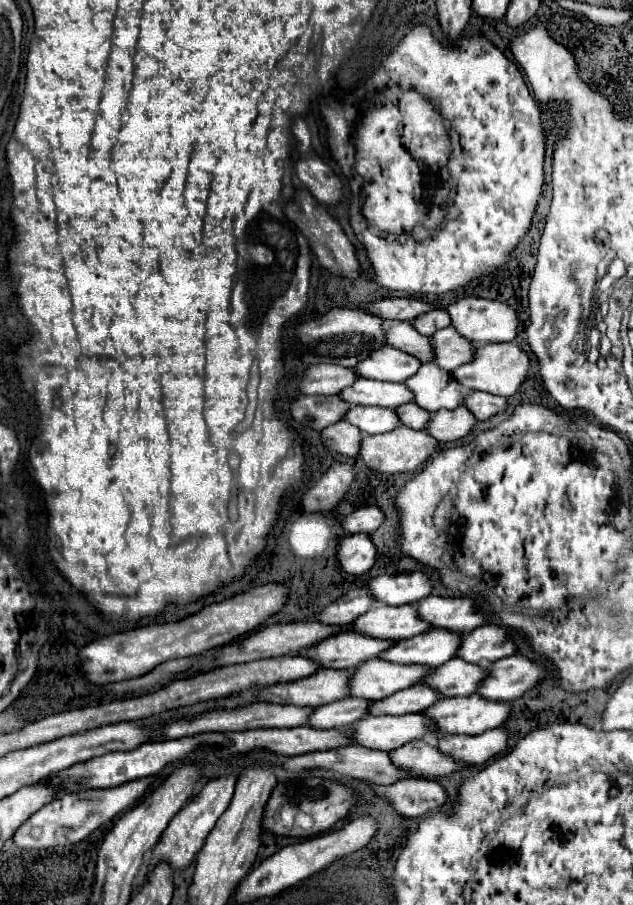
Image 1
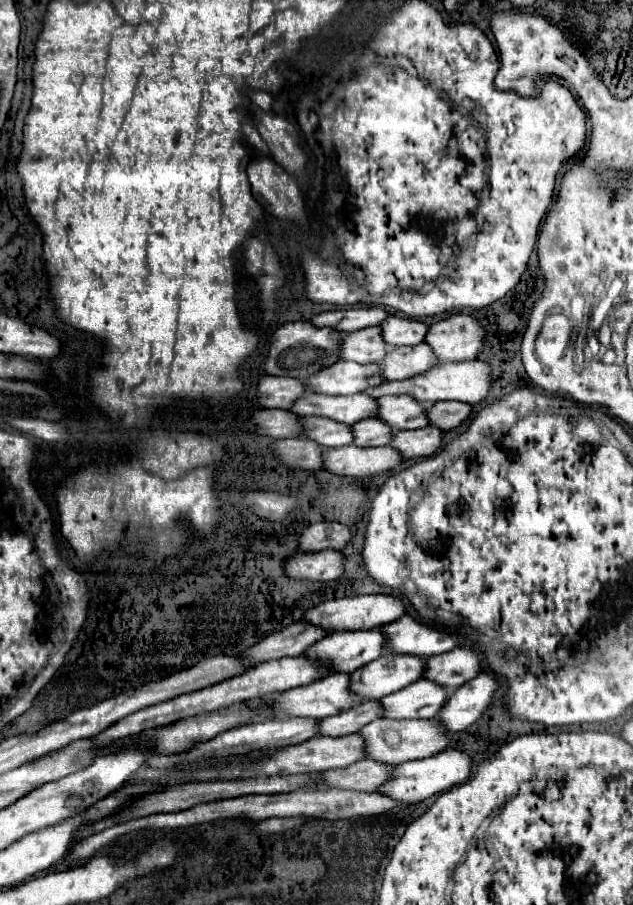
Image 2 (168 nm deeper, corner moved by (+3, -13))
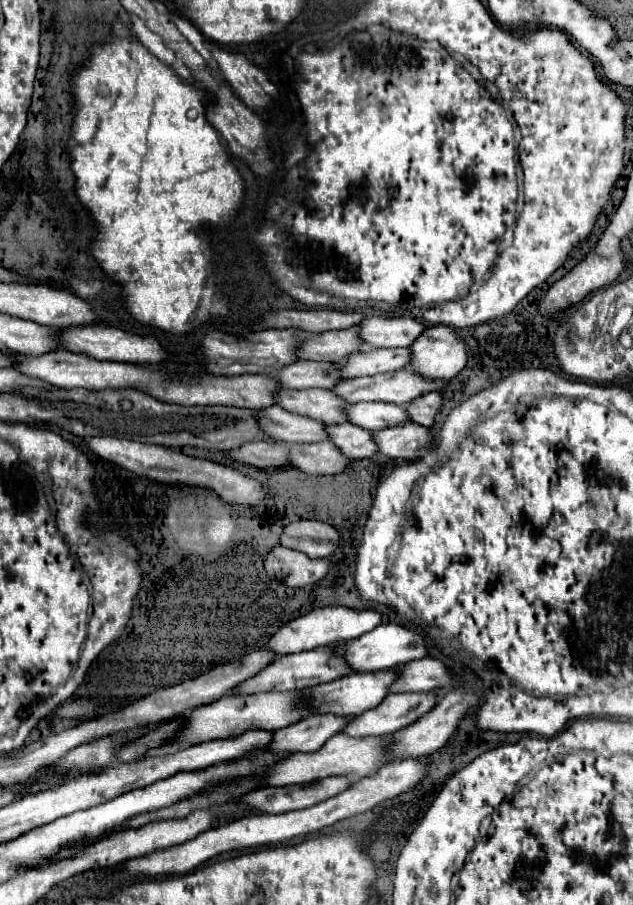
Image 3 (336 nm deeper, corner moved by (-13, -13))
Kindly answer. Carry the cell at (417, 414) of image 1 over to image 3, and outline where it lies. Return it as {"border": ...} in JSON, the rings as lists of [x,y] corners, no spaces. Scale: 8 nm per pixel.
{"border":[[[342,423],[342,425],[328,425],[326,431],[330,435],[330,441],[352,459],[366,459],[366,457],[374,457],[376,453],[380,453],[368,429]]]}

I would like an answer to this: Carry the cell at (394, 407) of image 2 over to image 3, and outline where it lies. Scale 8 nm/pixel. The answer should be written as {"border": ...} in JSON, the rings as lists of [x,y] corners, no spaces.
{"border":[[[354,403],[348,407],[348,421],[370,431],[388,429],[388,425],[410,423],[404,407],[392,403]]]}

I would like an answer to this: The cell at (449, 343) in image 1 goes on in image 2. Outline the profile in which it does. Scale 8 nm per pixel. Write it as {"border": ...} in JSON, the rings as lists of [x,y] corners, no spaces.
{"border":[[[420,343],[414,347],[396,347],[388,351],[378,365],[380,365],[380,375],[392,381],[392,379],[404,379],[404,377],[414,377],[416,373],[424,373],[424,369],[438,365],[438,361],[432,349]]]}

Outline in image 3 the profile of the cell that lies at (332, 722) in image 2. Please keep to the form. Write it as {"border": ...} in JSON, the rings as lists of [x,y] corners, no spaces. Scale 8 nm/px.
{"border":[[[332,713],[312,715],[296,725],[274,731],[274,741],[270,749],[300,753],[318,751],[328,741],[328,737],[344,731],[344,725],[348,725],[348,721],[352,721],[352,717],[332,717]]]}

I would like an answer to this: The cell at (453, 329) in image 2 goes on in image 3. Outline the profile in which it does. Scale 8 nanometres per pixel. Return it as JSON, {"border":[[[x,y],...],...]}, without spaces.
{"border":[[[434,325],[426,329],[420,339],[414,341],[410,369],[424,377],[456,377],[468,363],[466,343],[446,325]]]}

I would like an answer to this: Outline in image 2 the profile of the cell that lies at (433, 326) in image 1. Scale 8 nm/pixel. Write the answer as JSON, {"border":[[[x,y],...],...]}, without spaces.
{"border":[[[388,315],[382,323],[382,339],[390,347],[402,347],[402,345],[418,345],[424,341],[424,333],[428,329],[426,323],[410,317],[396,317]]]}

